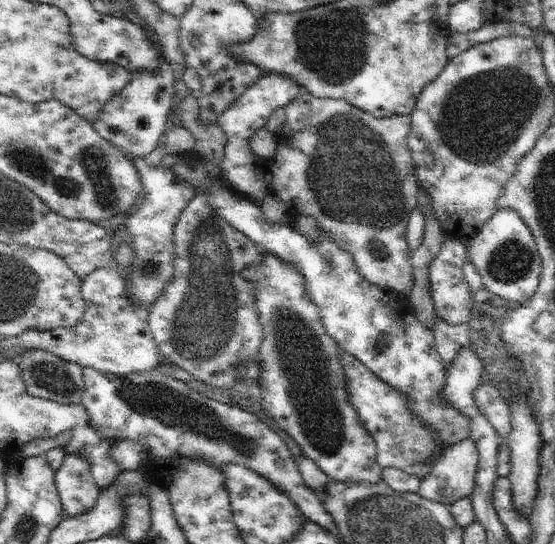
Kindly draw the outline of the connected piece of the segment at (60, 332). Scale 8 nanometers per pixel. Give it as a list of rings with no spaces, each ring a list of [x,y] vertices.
[[[111,266],[98,269],[81,284],[84,312],[79,323],[70,328],[25,330],[18,335],[22,350],[43,350],[62,360],[118,376],[128,376],[132,371],[157,371],[168,360],[160,353],[152,333],[148,331],[145,316],[129,306],[126,291],[126,282]]]

